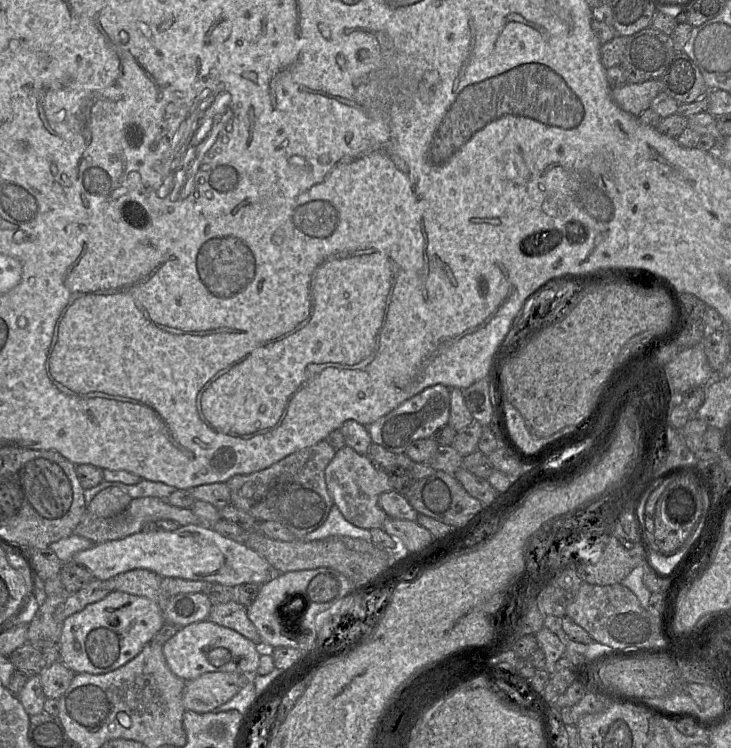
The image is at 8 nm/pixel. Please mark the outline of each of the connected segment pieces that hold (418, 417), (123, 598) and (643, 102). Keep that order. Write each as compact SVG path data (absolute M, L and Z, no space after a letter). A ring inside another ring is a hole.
M436 384L427 387L385 416L365 427L367 427L372 443L378 444L394 454L401 454L414 441L431 438L436 430L448 423L449 415L450 389L444 385Z
M113 591L65 619L58 639L59 661L75 674L112 672L136 657L163 624L163 611L156 602L146 597Z
M648 80L642 83L625 83L611 90L615 104L623 111L639 116L650 108L651 101L660 93L659 81Z

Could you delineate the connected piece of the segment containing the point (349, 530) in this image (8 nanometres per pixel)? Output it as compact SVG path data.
M335 505L331 507L326 521L319 528L308 533L303 539L317 541L333 536L345 536L365 541L371 540L369 530L349 523Z

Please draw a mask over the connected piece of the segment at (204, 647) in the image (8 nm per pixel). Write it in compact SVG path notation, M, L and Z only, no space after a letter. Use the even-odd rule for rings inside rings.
M209 619L180 628L162 646L162 650L170 670L185 682L210 672L235 672L253 676L256 674L262 653L260 644Z

